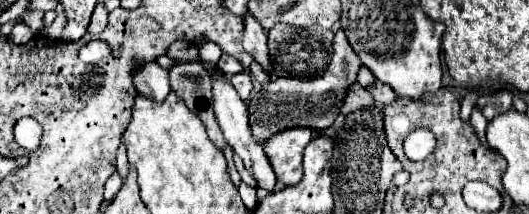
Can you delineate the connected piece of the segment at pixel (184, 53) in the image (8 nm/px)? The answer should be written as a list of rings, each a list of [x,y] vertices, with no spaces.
[[[176,41],[167,50],[167,56],[172,59],[180,59],[185,62],[194,62],[198,59],[199,50],[186,41]]]

